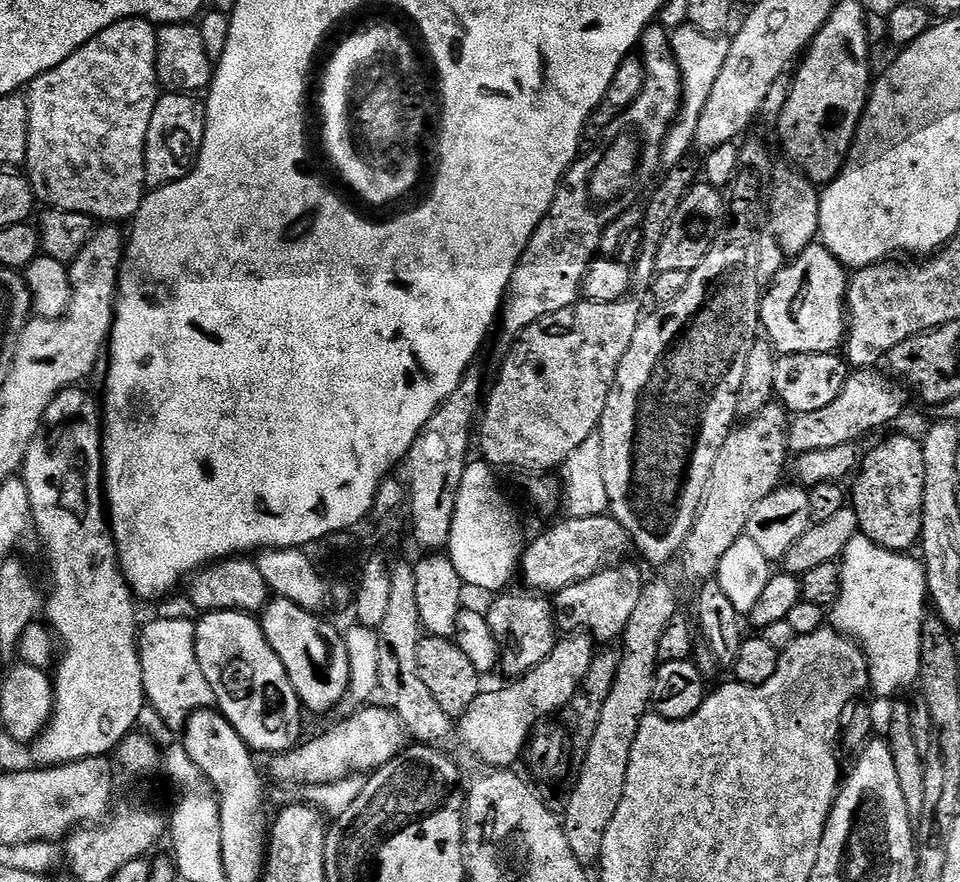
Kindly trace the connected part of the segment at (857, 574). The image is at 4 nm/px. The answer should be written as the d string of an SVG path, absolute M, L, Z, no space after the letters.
M857 533L847 543L839 561L839 598L830 610L830 624L840 635L856 642L868 660L868 680L872 694L888 698L902 688L915 685L921 670L921 646L924 623L928 617L929 580L925 565L912 555L890 551L874 543L864 533Z

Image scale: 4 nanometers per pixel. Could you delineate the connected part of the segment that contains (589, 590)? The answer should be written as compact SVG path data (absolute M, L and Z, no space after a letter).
M624 567L606 568L581 584L572 584L555 593L554 619L557 625L568 634L583 630L596 642L619 641L628 629L630 614L634 614L634 606L638 606L642 587L639 570Z

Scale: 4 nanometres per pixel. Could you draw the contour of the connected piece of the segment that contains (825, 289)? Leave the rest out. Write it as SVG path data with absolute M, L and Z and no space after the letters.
M815 242L809 245L805 252L800 256L795 257L791 262L785 263L781 272L777 274L776 279L770 285L770 290L765 291L762 296L762 303L760 305L760 318L762 321L763 331L768 331L767 339L774 345L777 353L785 356L790 355L810 355L812 353L835 353L836 347L843 345L846 340L846 297L848 295L848 285L850 283L849 273L846 271L845 265L837 260L835 254L826 247L823 243Z

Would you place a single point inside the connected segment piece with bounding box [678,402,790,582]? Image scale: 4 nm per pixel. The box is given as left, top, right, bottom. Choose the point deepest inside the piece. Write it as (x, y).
(748, 467)

